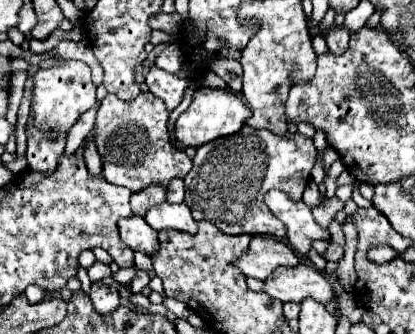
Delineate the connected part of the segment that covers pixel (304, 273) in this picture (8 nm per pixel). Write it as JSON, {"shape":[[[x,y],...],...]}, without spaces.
{"shape":[[[299,264],[295,268],[281,266],[269,278],[271,280],[265,280],[263,292],[269,294],[271,298],[281,302],[297,302],[297,304],[301,304],[307,298],[313,298],[325,304],[325,308],[329,308],[329,312],[337,316],[333,288],[329,280],[321,276],[321,272],[317,272],[315,268],[307,264]]]}

